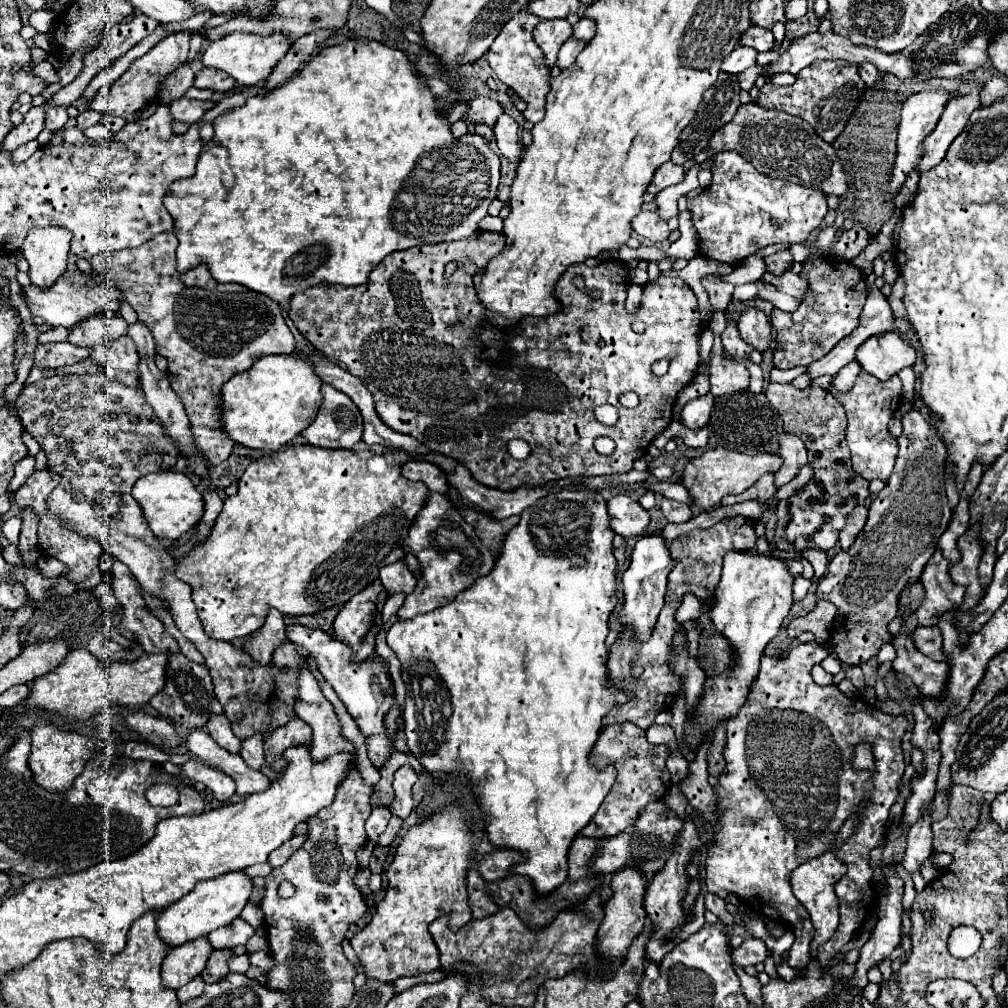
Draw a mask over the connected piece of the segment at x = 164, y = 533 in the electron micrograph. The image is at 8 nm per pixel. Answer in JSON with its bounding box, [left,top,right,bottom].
[132,470,204,540]

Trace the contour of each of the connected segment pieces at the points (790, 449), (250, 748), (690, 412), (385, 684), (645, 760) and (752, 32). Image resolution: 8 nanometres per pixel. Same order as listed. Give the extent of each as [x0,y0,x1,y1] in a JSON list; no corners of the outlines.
[[776,434,806,488],[240,736,264,770],[682,392,714,430],[286,626,394,770],[580,722,670,838],[740,26,774,52]]

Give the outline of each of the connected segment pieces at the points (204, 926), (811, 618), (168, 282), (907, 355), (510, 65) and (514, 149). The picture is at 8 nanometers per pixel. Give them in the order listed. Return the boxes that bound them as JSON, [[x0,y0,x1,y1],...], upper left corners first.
[[156,872,252,948],[786,602,836,644],[90,232,294,466],[856,332,916,380],[488,10,550,122],[494,114,522,162]]

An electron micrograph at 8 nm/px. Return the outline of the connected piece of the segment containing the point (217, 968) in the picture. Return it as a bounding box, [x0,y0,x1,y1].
[202,952,232,984]

